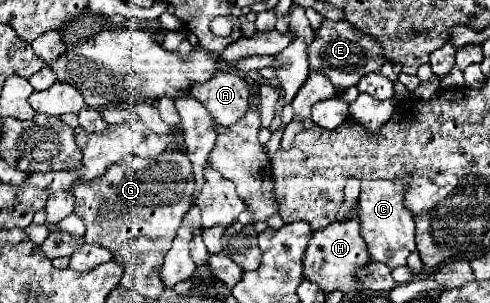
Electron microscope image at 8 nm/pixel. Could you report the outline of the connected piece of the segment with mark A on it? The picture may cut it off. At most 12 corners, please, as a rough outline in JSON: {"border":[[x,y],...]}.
{"border":[[235,70],[215,72],[191,94],[221,126],[249,110]]}

